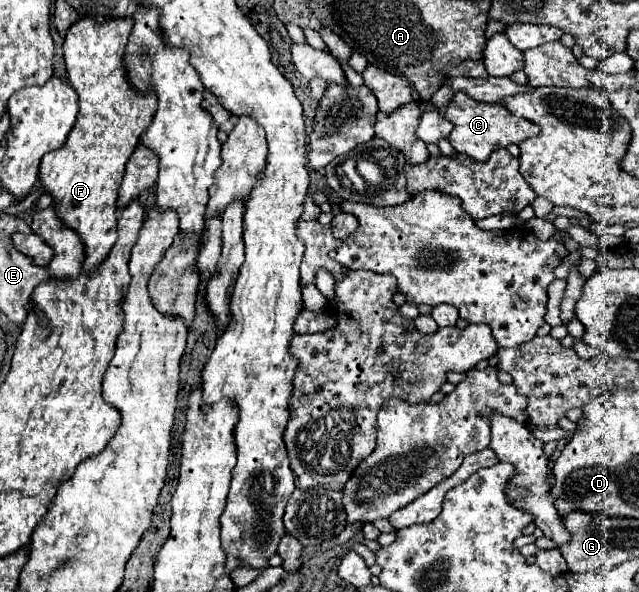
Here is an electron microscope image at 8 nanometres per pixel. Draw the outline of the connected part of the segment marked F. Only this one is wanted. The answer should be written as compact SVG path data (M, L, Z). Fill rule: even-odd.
M83 17L67 29L63 43L67 79L77 91L79 113L65 145L41 159L39 179L45 191L51 193L61 221L81 235L85 243L87 257L83 271L97 269L117 241L117 191L123 181L125 163L157 109L153 95L137 95L129 87L129 79L125 79L125 69L121 67L131 29L131 17L109 19L105 23Z

